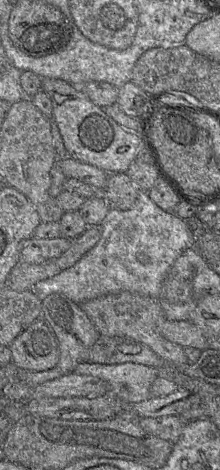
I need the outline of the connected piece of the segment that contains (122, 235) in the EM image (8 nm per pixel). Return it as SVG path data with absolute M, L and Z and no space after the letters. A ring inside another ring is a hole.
M140 191L134 206L129 210L118 210L110 206L99 224L100 239L73 266L57 275L37 282L31 291L42 301L53 293L63 294L77 304L108 294L131 291L161 299L164 280L177 259L186 249L194 248L194 236L187 222L173 212L159 208L148 196L147 191Z

